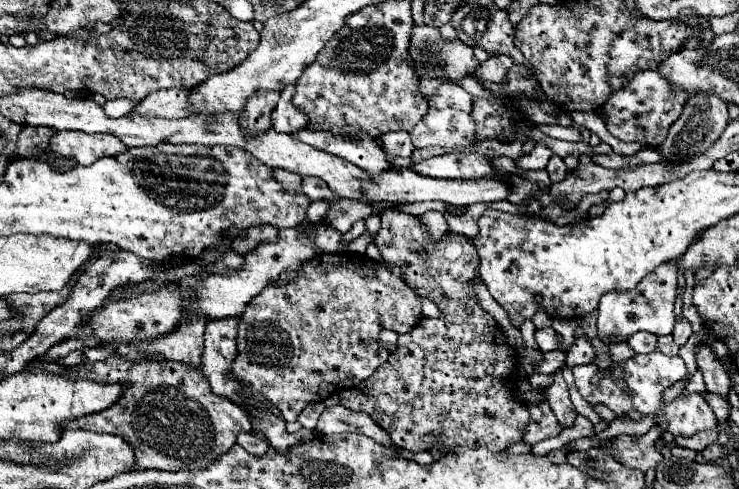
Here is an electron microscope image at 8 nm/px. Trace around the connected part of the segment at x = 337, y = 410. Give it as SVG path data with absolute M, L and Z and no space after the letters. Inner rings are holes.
M341 405L325 409L323 415L319 417L315 431L317 433L345 433L345 431L361 433L361 435L367 435L369 439L373 439L379 445L393 447L391 437L381 427L377 427L377 423L373 423L373 419L369 419L365 413L349 411Z

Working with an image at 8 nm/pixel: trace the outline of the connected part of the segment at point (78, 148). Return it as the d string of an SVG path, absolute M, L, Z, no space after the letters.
M55 131L49 147L57 155L77 159L79 165L91 165L101 157L113 157L127 151L127 147L119 139L113 139L113 135L91 135L83 131Z

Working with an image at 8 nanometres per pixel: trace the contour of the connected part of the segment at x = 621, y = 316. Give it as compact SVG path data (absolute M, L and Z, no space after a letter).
M669 261L659 265L653 273L649 273L635 289L623 291L615 289L605 293L607 297L599 301L599 317L597 317L597 331L599 337L623 337L629 339L637 331L647 331L653 335L669 335L673 331L675 315L673 315L673 303L675 303L675 291L677 291L677 263Z

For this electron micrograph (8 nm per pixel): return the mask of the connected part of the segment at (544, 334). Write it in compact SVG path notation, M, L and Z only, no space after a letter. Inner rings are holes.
M547 327L547 329L537 331L535 333L535 339L537 339L537 343L539 343L539 347L541 347L543 353L559 349L559 335L557 335L557 331L553 327Z

